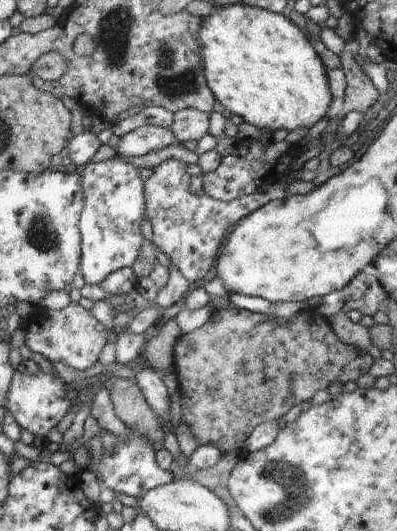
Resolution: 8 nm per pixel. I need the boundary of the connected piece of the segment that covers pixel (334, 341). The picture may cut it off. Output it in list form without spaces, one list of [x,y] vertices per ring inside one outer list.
[[[227,307],[219,310],[212,317],[209,318],[203,326],[199,329],[193,330],[192,333],[182,334],[174,344],[174,368],[176,380],[178,381],[178,388],[180,392],[182,404],[182,419],[186,422],[189,430],[194,434],[199,445],[213,445],[216,446],[222,453],[233,452],[233,450],[244,450],[244,442],[251,434],[253,429],[263,422],[276,420],[281,422],[282,417],[291,410],[295,405],[301,406],[303,402],[310,404],[311,398],[319,390],[325,390],[332,382],[346,383],[349,380],[357,380],[359,376],[367,374],[371,366],[373,366],[375,359],[371,357],[368,351],[364,351],[344,343],[331,328],[328,320],[317,309],[308,307],[303,312],[295,313],[291,317],[272,317],[254,313],[252,311],[241,310],[236,307]]]

